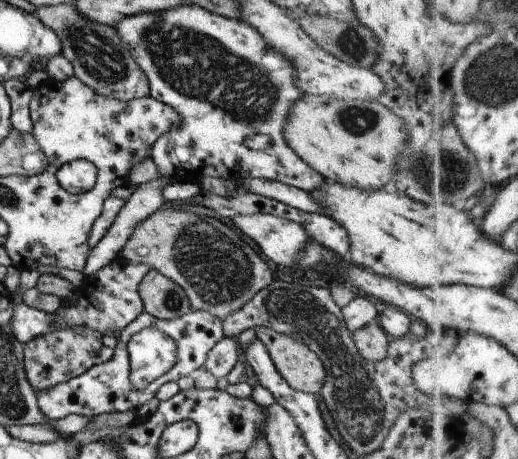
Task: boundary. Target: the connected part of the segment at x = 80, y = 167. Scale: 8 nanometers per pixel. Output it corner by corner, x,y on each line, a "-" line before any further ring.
77,160
63,165
57,171
57,180
71,194
87,193
96,183
97,169
93,163

